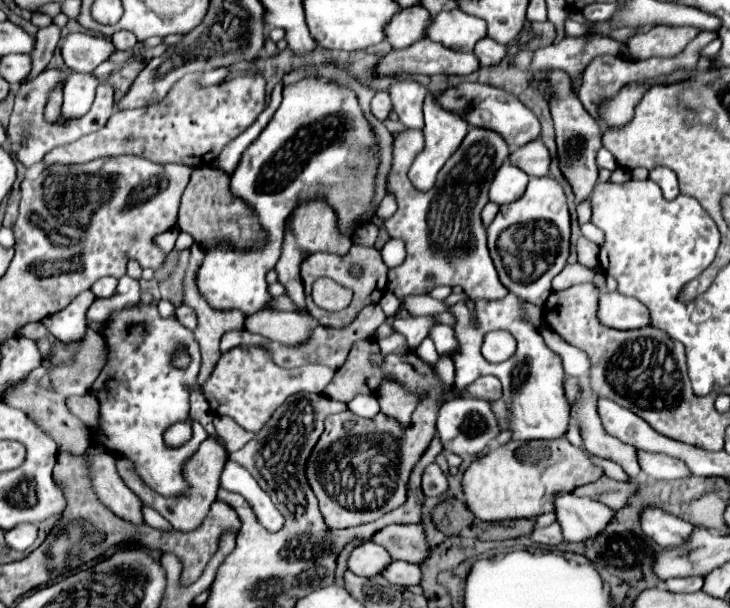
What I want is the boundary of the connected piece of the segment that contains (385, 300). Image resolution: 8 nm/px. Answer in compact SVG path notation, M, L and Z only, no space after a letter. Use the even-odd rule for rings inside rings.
M386 292L386 294L382 296L382 300L380 300L380 306L382 306L382 310L384 310L384 314L386 314L388 318L394 318L394 316L398 314L400 302L398 302L398 298L394 298L390 292Z

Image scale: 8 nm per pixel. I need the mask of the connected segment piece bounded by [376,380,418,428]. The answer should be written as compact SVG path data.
M386 380L376 396L382 406L382 412L388 418L398 420L398 424L402 428L408 428L408 420L410 420L412 410L416 408L418 398L414 394L406 392L402 386L398 386L394 380Z

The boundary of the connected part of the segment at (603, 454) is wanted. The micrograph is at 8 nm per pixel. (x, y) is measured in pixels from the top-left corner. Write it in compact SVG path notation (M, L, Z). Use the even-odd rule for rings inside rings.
M584 386L578 396L578 404L572 410L572 418L580 424L584 448L594 456L620 464L628 476L638 474L640 464L636 458L636 448L606 434L606 430L600 424L598 412L596 412L596 400L598 396L588 386Z

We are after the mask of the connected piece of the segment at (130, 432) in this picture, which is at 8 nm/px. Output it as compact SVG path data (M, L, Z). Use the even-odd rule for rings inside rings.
M142 292L138 304L112 312L100 334L106 350L106 366L100 370L92 386L92 394L100 404L100 420L98 428L92 432L92 444L110 454L128 456L136 474L156 494L164 498L186 494L188 482L182 474L184 464L196 454L208 434L202 424L194 422L192 440L180 448L168 448L162 434L170 424L188 418L190 394L202 392L202 386L196 382L200 370L200 346L194 340L194 332L184 328L176 316L162 318L156 310L156 300L148 292ZM174 342L188 344L192 362L186 370L176 370L170 364Z

